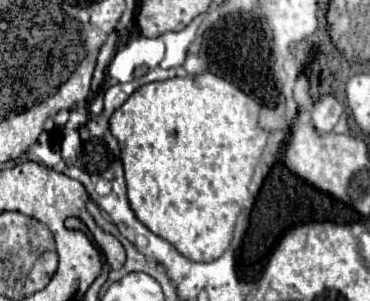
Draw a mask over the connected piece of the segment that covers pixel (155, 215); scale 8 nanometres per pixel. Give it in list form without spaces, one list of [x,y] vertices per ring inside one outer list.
[[[198,74],[194,78],[150,82],[148,90],[146,86],[138,88],[110,118],[110,132],[120,144],[130,208],[150,232],[168,240],[182,256],[194,262],[212,262],[230,246],[254,166],[268,140],[268,132],[258,126],[258,110],[260,106],[230,82],[214,74]]]

